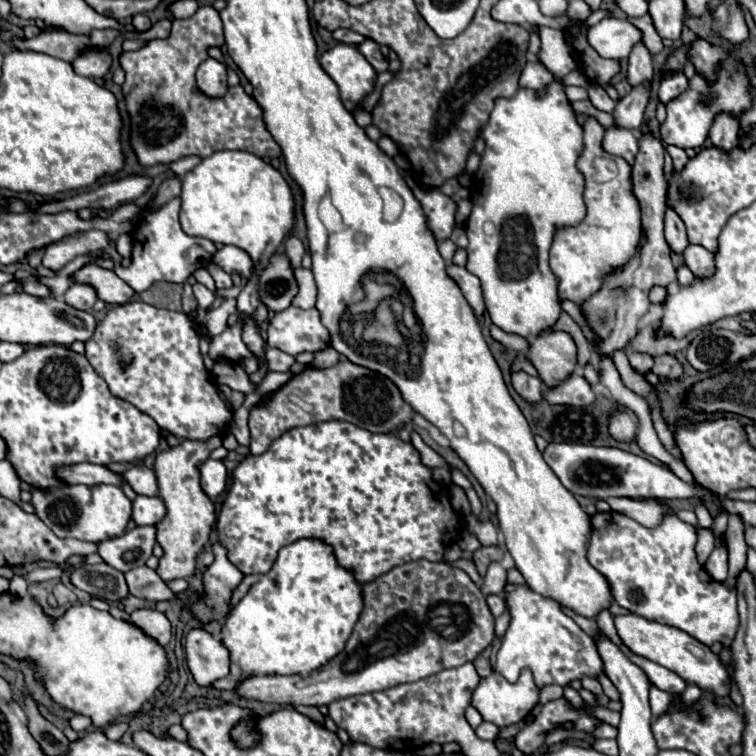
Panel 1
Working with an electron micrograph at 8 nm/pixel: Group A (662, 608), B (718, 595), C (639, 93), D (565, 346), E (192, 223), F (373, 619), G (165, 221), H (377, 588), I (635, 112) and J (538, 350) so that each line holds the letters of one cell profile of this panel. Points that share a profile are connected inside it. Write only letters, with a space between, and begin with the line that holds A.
A B
C I
D J
E
F H
G

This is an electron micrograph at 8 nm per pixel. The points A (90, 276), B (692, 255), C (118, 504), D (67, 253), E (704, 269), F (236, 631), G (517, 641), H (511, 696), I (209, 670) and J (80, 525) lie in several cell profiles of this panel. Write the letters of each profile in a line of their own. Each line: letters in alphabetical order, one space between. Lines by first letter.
A
B E
C J
D
F
G
H
I

